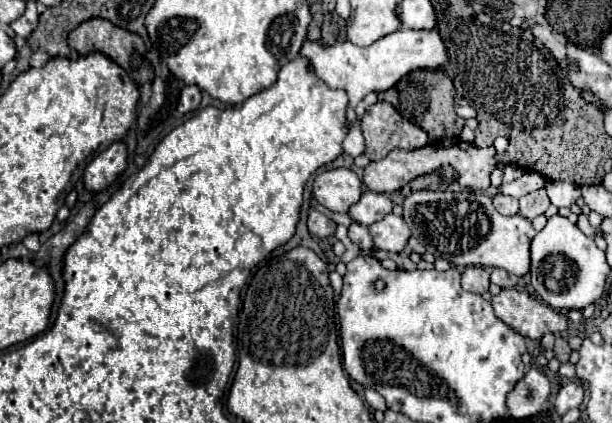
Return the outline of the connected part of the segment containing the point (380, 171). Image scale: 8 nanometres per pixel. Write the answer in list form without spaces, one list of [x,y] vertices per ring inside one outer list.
[[[441,138],[439,142],[431,144],[431,146],[423,146],[417,150],[391,150],[385,158],[381,158],[379,162],[369,162],[369,166],[365,168],[363,174],[363,182],[369,190],[373,192],[397,192],[401,190],[407,182],[411,182],[413,178],[421,176],[421,174],[429,174],[439,170],[445,164],[455,166],[455,170],[459,172],[459,184],[463,188],[471,188],[471,190],[487,190],[491,186],[489,182],[489,174],[495,168],[495,148],[487,146],[487,148],[477,148],[469,142],[463,142],[459,138],[451,140],[451,138]]]

